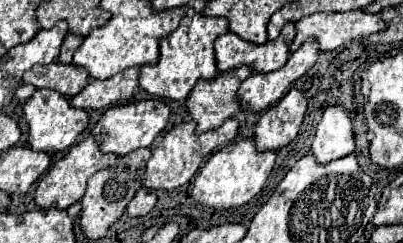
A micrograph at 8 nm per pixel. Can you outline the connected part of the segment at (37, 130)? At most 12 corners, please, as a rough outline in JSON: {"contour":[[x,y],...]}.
{"contour":[[52,89],[24,103],[34,151],[66,151],[88,111]]}

